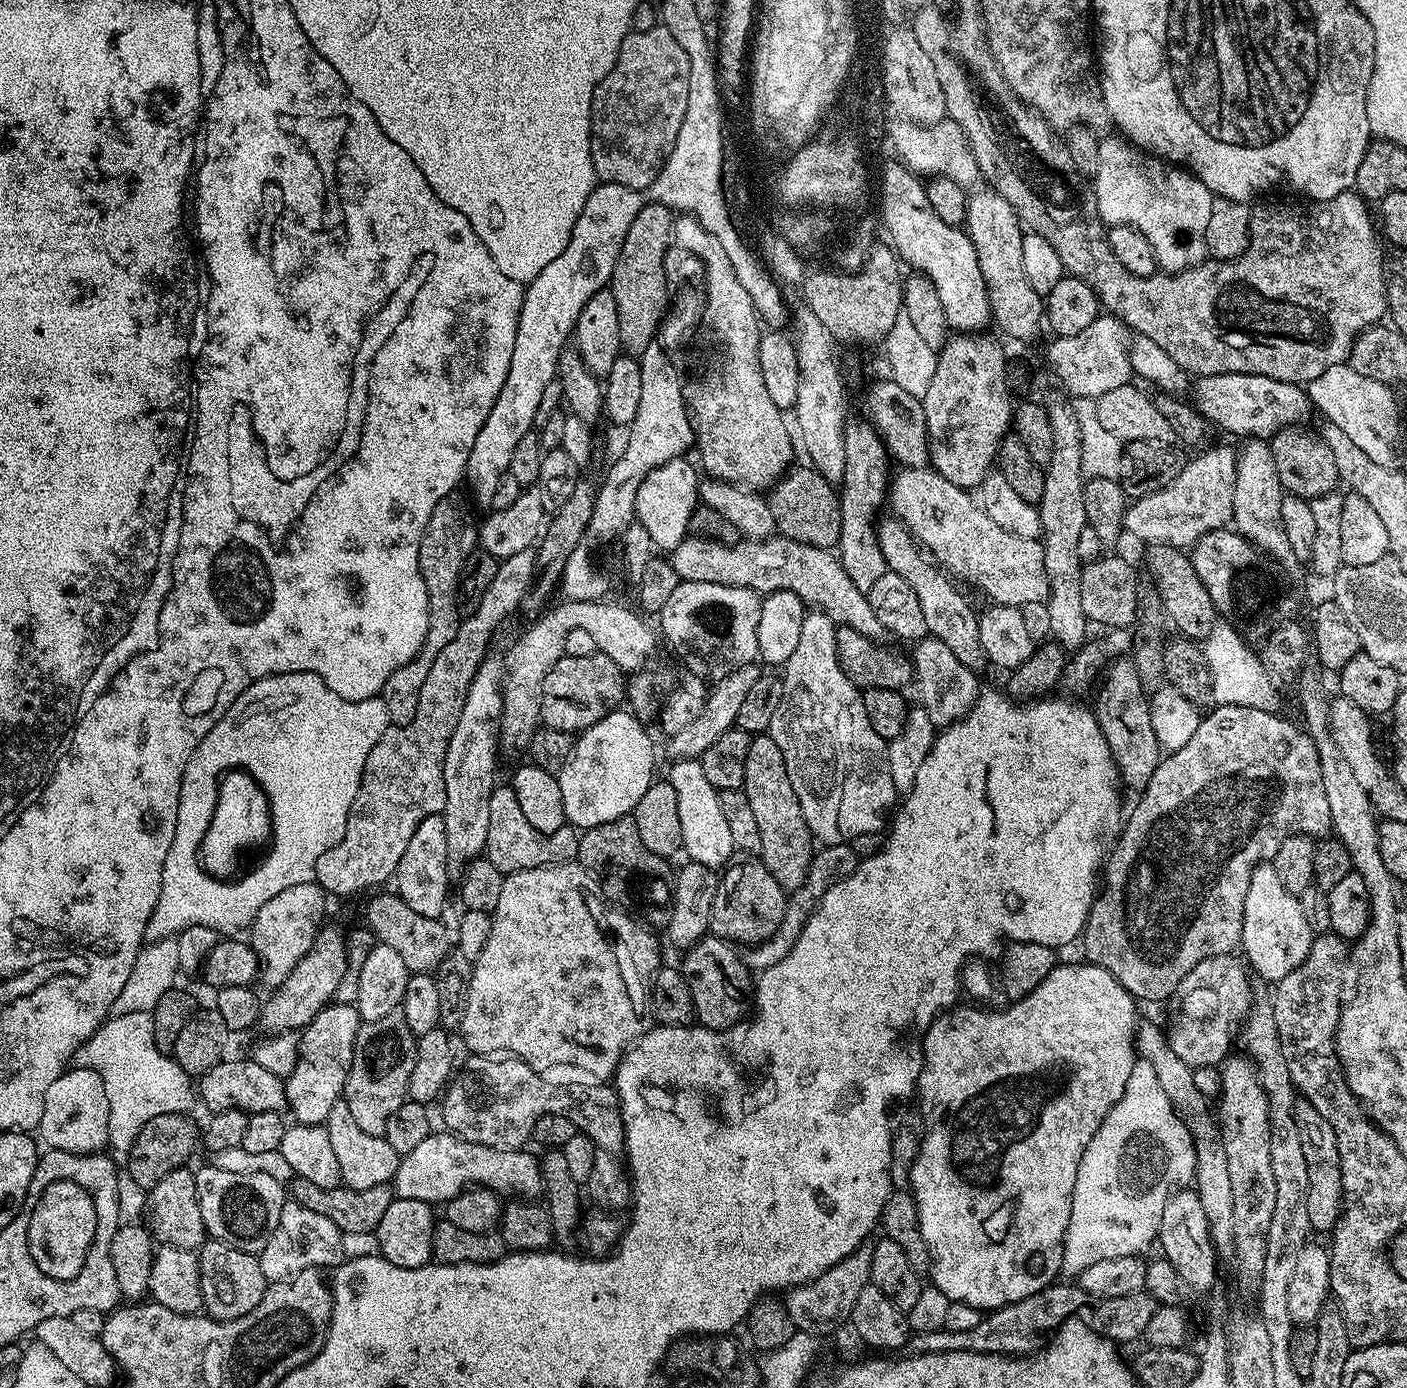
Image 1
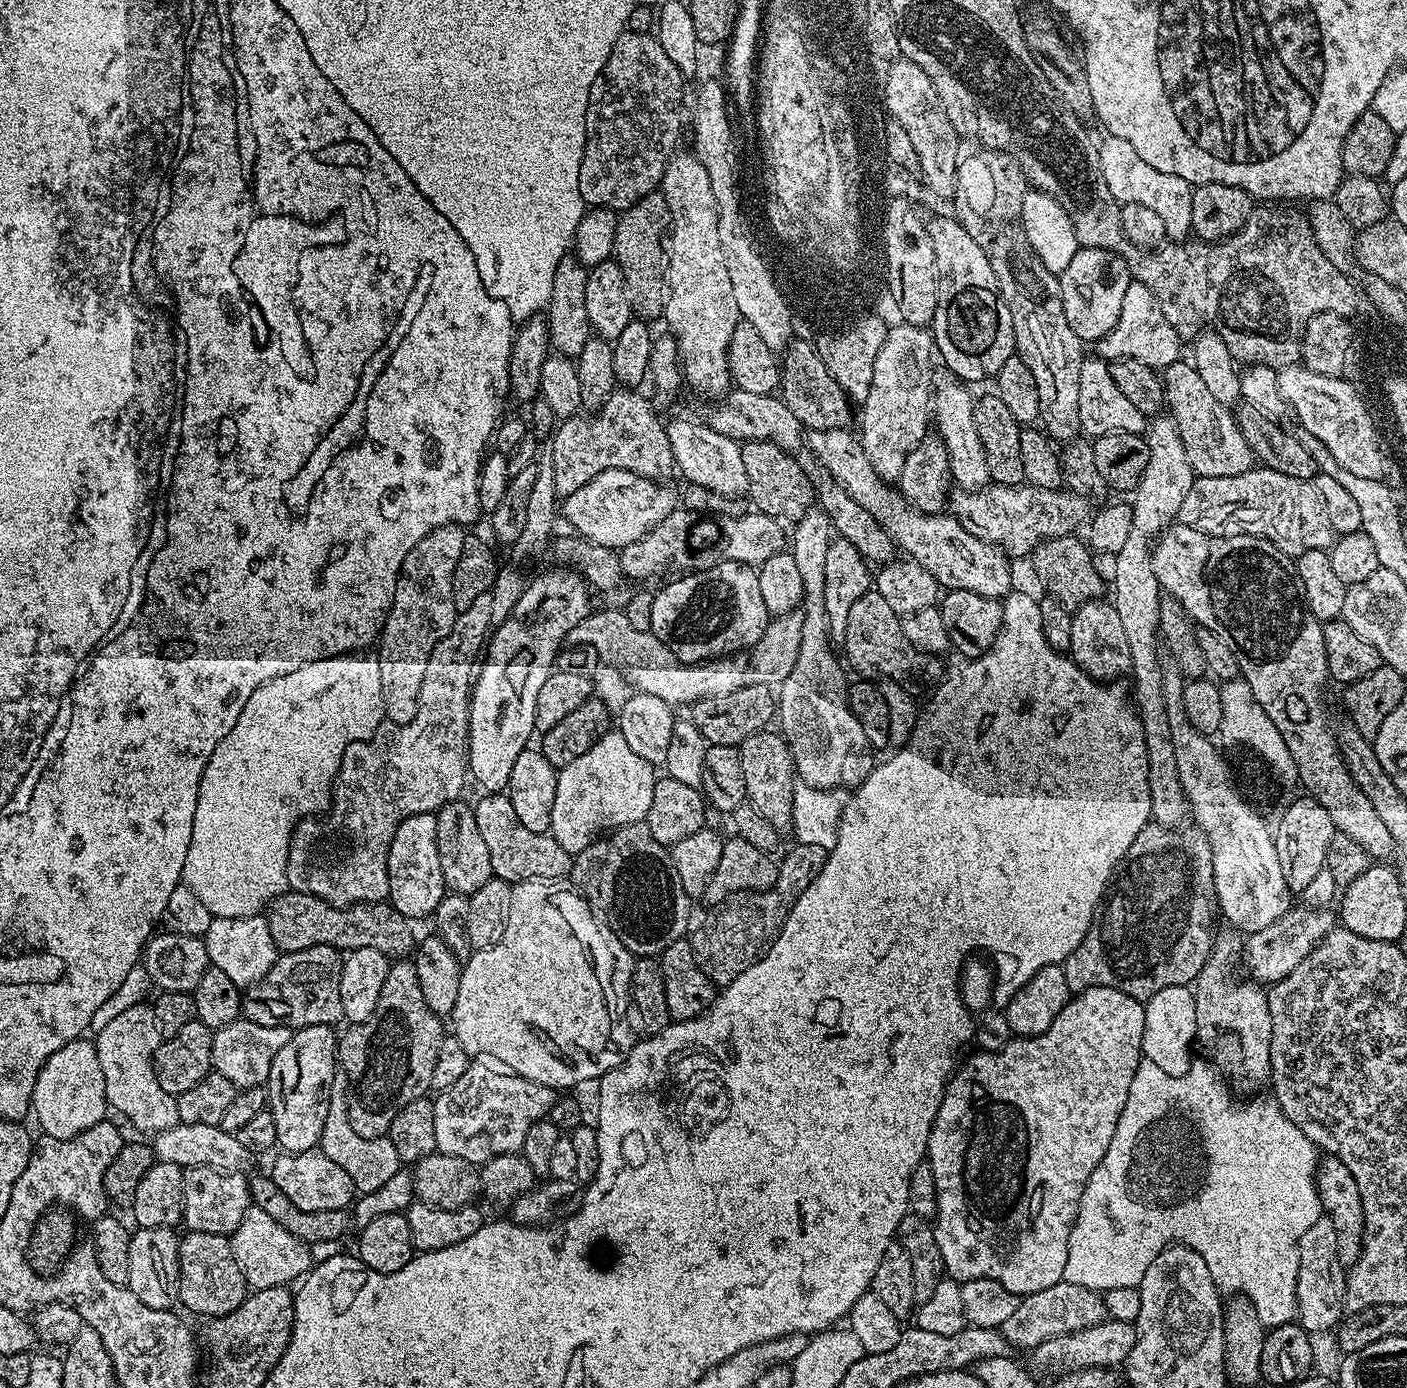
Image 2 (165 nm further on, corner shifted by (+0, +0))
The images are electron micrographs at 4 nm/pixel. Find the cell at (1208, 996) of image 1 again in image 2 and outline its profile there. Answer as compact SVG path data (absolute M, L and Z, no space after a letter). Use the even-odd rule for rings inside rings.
M1303 906L1289 907L1288 911L1278 918L1278 922L1270 922L1266 930L1247 933L1245 943L1242 948L1243 959L1248 959L1248 964L1252 967L1250 973L1253 981L1264 986L1271 986L1276 981L1286 978L1310 950L1314 950L1337 927L1338 916L1335 911L1328 908L1305 908Z

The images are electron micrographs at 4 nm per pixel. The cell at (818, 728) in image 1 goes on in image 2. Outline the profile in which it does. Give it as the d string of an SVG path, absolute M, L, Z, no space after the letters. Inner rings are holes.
M809 506L795 524L790 540L792 538L796 545L791 545L790 551L804 583L802 634L793 669L778 685L778 731L788 746L795 775L803 783L814 788L852 790L868 777L874 759L868 753L870 745L858 718L848 709L845 669L828 649L830 633L824 618L824 570L826 550L834 539L832 519L820 507Z

